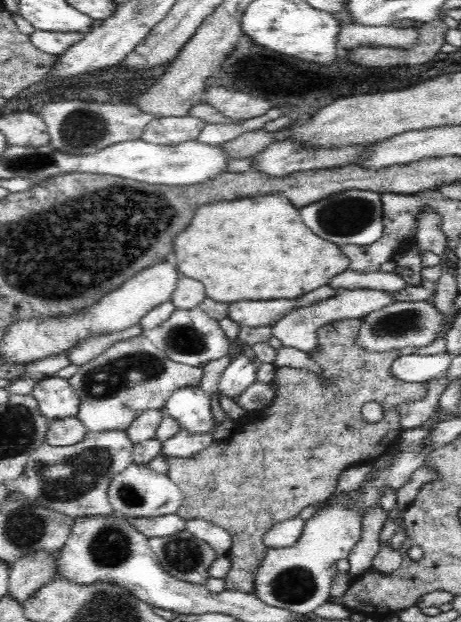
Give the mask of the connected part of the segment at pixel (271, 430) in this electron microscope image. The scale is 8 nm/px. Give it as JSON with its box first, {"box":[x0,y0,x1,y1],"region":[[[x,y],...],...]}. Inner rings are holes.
{"box":[166,319,427,594],"region":[[[345,319],[335,321],[335,323],[327,323],[323,327],[319,327],[317,331],[317,351],[311,351],[309,354],[309,360],[317,362],[322,367],[322,375],[327,377],[329,381],[321,381],[321,376],[311,373],[310,371],[305,371],[304,369],[297,369],[296,367],[281,366],[276,367],[274,378],[271,381],[273,386],[275,386],[275,395],[269,405],[265,405],[259,412],[255,415],[250,414],[250,416],[238,425],[236,431],[233,431],[233,434],[229,437],[229,441],[225,443],[217,443],[214,441],[209,447],[203,449],[197,453],[197,455],[191,457],[171,457],[166,456],[168,463],[168,476],[173,480],[173,483],[177,484],[177,487],[183,492],[183,505],[179,507],[177,511],[177,516],[183,518],[185,522],[190,521],[191,519],[205,519],[211,524],[215,524],[222,529],[225,529],[231,535],[232,545],[229,549],[229,552],[225,555],[230,559],[231,570],[229,574],[224,578],[225,579],[225,588],[229,591],[241,591],[245,593],[255,594],[255,581],[256,574],[259,571],[261,566],[261,561],[267,556],[267,553],[270,551],[270,548],[265,545],[264,538],[265,535],[275,526],[277,523],[282,523],[287,519],[291,520],[300,515],[300,512],[303,509],[307,508],[309,505],[323,505],[324,502],[334,493],[335,487],[337,487],[337,481],[339,481],[339,475],[345,471],[345,469],[353,466],[354,464],[359,463],[369,463],[375,461],[377,458],[385,454],[391,443],[397,442],[399,440],[399,433],[401,432],[399,412],[401,407],[407,402],[415,401],[418,399],[423,399],[427,393],[426,383],[407,383],[401,382],[397,379],[392,369],[392,363],[399,357],[399,350],[393,349],[393,351],[381,351],[377,353],[376,351],[367,351],[362,347],[359,347],[354,342],[354,337],[358,334],[362,319]],[[369,401],[376,401],[381,405],[383,418],[376,423],[369,423],[361,414],[361,407]]]}

